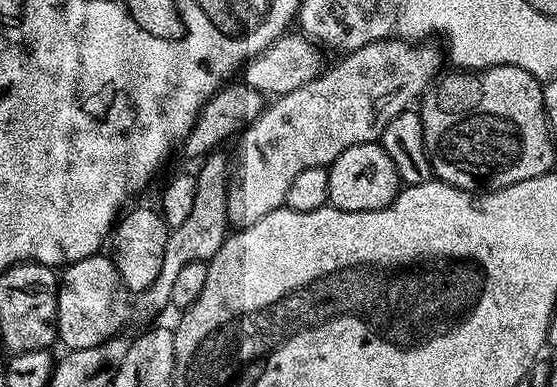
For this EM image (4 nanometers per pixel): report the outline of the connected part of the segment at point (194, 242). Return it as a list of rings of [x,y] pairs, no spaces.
[[[213,150],[203,157],[200,172],[195,173],[198,191],[194,193],[194,206],[186,222],[182,226],[171,229],[166,242],[166,254],[162,256],[162,270],[158,272],[158,278],[150,282],[146,291],[139,293],[134,308],[144,316],[152,316],[155,312],[160,312],[165,307],[171,305],[171,290],[179,272],[185,266],[190,266],[190,262],[211,261],[214,254],[223,246],[225,240],[230,235],[230,225],[228,222],[228,211],[226,210],[226,198],[228,197],[228,182],[230,179],[230,160],[223,156],[223,151]]]

